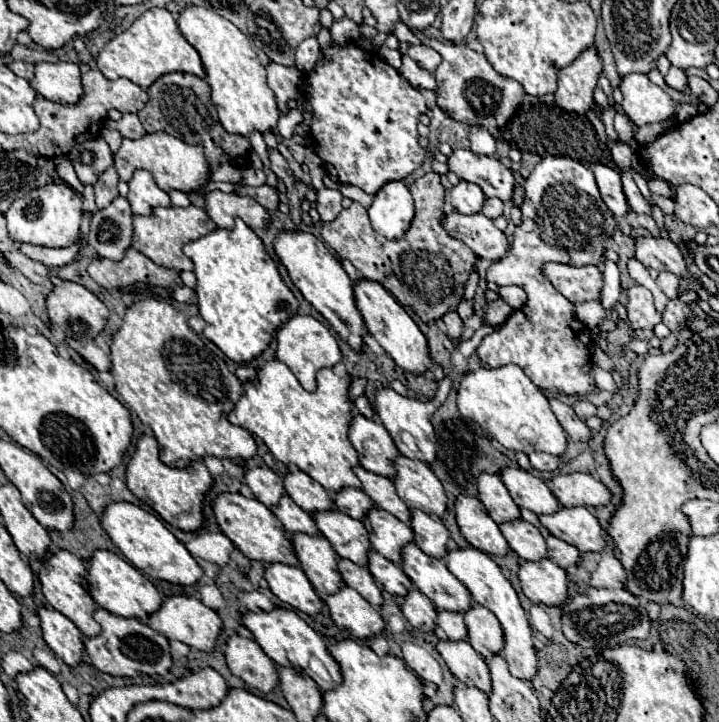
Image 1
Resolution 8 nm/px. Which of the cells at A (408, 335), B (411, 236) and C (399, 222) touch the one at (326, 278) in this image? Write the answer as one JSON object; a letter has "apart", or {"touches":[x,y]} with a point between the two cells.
{"A":{"touches":[357,305]},"B":{"touches":[322,240]},"C":"apart"}

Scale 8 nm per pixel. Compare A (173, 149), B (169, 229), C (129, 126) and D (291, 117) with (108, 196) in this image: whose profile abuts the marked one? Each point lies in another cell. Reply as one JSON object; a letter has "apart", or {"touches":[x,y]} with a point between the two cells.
{"A":{"touches":[116,172]},"B":"apart","C":"apart","D":"apart"}

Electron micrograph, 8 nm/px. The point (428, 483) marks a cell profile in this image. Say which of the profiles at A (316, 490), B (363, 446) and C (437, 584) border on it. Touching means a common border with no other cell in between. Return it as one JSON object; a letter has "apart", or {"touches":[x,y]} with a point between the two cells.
{"A":"apart","B":{"touches":[395,466]},"C":"apart"}

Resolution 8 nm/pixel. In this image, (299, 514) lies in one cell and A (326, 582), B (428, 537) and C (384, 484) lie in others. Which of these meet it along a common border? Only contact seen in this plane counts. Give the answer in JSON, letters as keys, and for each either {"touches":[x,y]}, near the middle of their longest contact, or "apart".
{"A":{"touches":[305,533]},"B":"apart","C":"apart"}

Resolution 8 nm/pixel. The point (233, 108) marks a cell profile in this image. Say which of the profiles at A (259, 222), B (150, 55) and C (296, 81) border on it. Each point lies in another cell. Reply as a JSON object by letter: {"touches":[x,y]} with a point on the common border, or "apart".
{"A":"apart","B":{"touches":[191,46]},"C":{"touches":[272,90]}}

